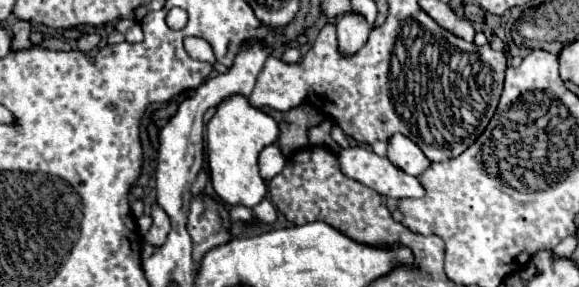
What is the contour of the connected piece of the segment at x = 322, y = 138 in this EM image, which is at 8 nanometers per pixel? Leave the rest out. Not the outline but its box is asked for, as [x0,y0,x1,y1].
[308,121,340,153]

